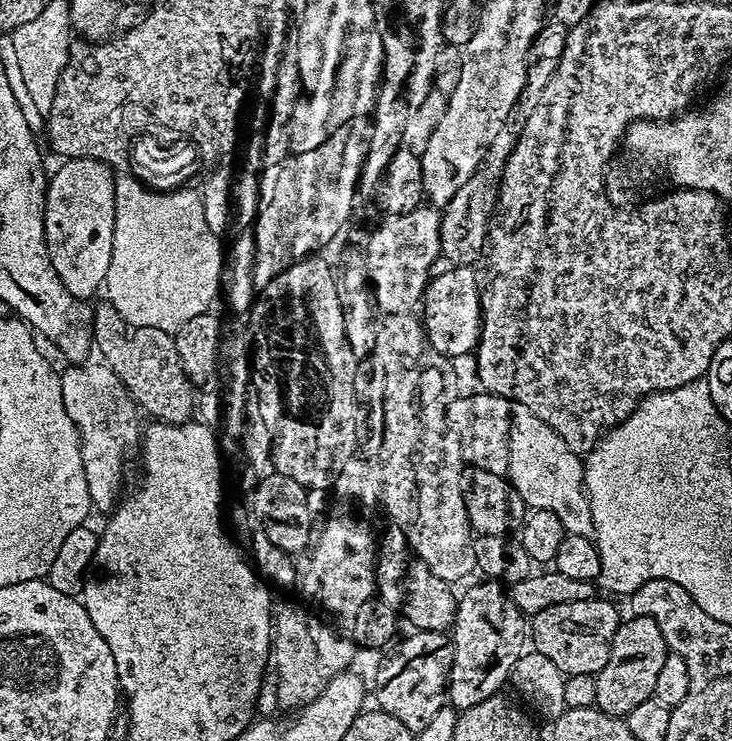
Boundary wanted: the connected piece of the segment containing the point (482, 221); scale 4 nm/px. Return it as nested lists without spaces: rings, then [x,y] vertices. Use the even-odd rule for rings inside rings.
[[[519,97],[518,102],[512,108],[512,113],[508,115],[508,120],[504,123],[500,137],[490,142],[480,168],[474,170],[474,174],[470,174],[470,178],[466,181],[466,186],[462,186],[462,190],[458,190],[458,194],[454,194],[454,198],[448,204],[443,205],[440,219],[440,254],[445,261],[448,259],[449,265],[466,268],[475,265],[485,255],[488,225],[498,204],[500,177],[504,175],[506,162],[526,126],[528,121],[524,117],[526,112],[532,112],[528,109],[528,100]]]

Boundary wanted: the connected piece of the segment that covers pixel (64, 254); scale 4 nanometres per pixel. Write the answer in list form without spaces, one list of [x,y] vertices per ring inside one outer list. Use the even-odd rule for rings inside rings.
[[[68,158],[63,161],[64,164],[56,173],[51,173],[50,179],[48,181],[48,191],[44,194],[44,237],[46,238],[46,246],[48,247],[48,253],[50,254],[50,262],[54,266],[54,270],[58,270],[58,278],[62,282],[62,286],[66,286],[66,290],[70,290],[70,294],[74,294],[74,298],[83,300],[85,302],[91,301],[91,296],[99,290],[100,287],[105,287],[106,281],[109,279],[110,273],[112,271],[112,251],[114,250],[114,222],[116,221],[116,176],[114,175],[111,168],[107,164],[98,162],[97,160],[91,160],[90,158],[78,158],[77,160]]]

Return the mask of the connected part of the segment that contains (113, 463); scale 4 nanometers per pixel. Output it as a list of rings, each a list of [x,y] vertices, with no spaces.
[[[85,362],[75,366],[65,367],[65,372],[59,373],[60,389],[62,390],[62,406],[66,406],[66,414],[70,414],[70,422],[80,435],[82,446],[82,468],[86,470],[86,486],[90,489],[90,502],[93,509],[98,513],[108,514],[115,509],[121,499],[120,487],[124,484],[124,467],[128,459],[137,455],[142,443],[141,413],[137,403],[132,399],[127,387],[121,382],[114,370],[107,367],[103,362]]]

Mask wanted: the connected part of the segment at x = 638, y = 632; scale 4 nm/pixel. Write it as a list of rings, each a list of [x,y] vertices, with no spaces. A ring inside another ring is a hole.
[[[629,615],[614,634],[606,666],[595,675],[598,686],[595,707],[611,716],[624,718],[634,706],[642,706],[642,702],[653,699],[652,691],[669,651],[666,638],[662,638],[662,630],[658,630],[654,618]]]

